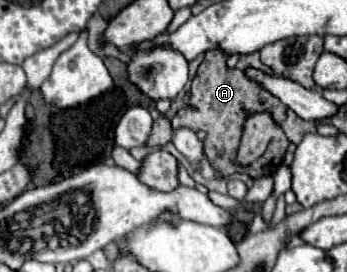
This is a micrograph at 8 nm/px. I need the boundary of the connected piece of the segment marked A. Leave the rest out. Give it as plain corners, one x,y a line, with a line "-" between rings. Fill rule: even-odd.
210,50
210,52
206,52
204,62
200,64
196,78
192,80
190,102
184,106
184,110
180,110
174,116
172,128
174,130
178,130
178,128
204,130
208,134
206,140
204,140
204,152
206,152
210,164
216,170
220,170
222,176
230,176
234,172
242,172
242,174
248,174
252,178
272,176
280,168
282,158
286,154
286,148
288,148
288,138
286,136
278,142
270,142
268,150
248,166
238,164
236,152
238,152
238,146
240,146
244,122
250,114
268,112
268,114
272,114
274,122
280,124
280,122
286,120
286,110
288,108
278,98
274,98
266,88
258,86
258,82
246,78
246,74
242,70
236,70
236,68
228,70
226,68
226,56
220,50
-
272,144
276,144
276,146
272,148

